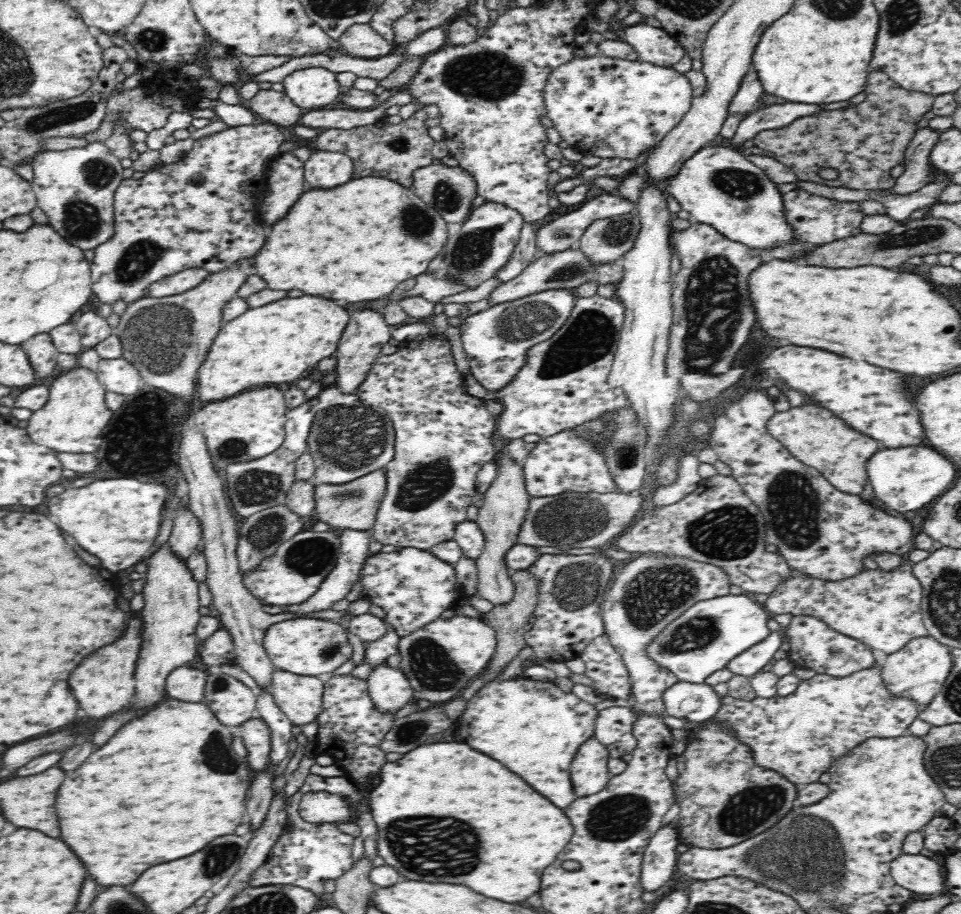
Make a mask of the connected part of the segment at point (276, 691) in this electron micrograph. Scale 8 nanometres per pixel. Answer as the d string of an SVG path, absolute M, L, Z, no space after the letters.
M276 669L272 680L273 699L294 725L304 726L323 711L325 686L320 678Z

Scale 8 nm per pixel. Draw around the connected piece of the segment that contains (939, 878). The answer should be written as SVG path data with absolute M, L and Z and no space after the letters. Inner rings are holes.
M902 854L889 866L889 871L902 888L916 894L942 894L944 870L938 862L920 854Z

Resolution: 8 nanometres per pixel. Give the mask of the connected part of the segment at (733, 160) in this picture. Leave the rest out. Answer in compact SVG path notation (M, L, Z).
M726 146L700 149L673 179L665 182L665 190L690 212L691 221L712 226L730 241L759 251L798 243L787 221L783 194L777 184L748 161L742 150Z

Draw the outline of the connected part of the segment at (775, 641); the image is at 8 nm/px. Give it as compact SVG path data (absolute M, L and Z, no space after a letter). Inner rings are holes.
M773 627L764 640L760 640L758 644L754 644L748 650L744 650L738 656L732 658L726 664L726 669L732 673L732 676L752 678L774 658L774 654L780 648L780 642L782 642L782 638L777 629Z

